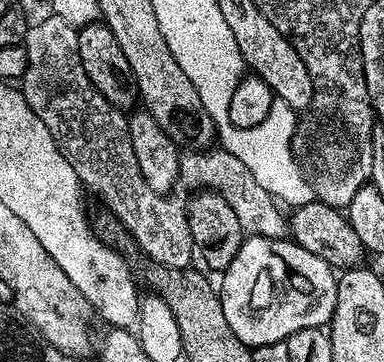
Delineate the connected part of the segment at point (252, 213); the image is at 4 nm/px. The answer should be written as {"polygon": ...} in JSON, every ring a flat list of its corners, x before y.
{"polygon":[[220,147,209,152,213,151,205,157,205,169,197,173,197,181,201,184,198,186,227,199,227,203,231,203,231,211,235,211,235,216,239,218,239,223,248,236,284,238,287,233,287,217,282,206,267,191,263,191,263,187,259,187,255,175,243,167,243,159]]}

